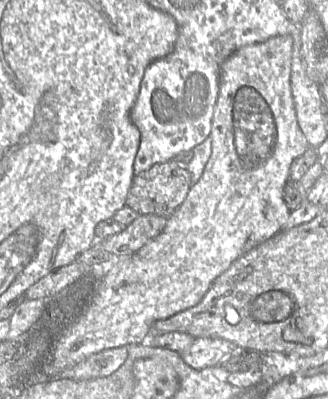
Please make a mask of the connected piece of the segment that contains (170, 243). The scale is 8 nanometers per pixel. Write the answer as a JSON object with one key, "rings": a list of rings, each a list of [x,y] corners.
{"rings":[[[279,35],[243,46],[221,64],[219,93],[210,132],[212,151],[203,174],[190,187],[182,204],[167,218],[159,235],[132,254],[110,255],[106,262],[89,268],[88,272],[97,277],[96,295],[87,313],[57,343],[50,380],[64,375],[92,354],[147,344],[155,322],[197,305],[213,281],[235,260],[285,229],[291,211],[285,204],[283,194],[290,166],[310,147],[298,125],[292,97],[292,50],[292,37]]]}

